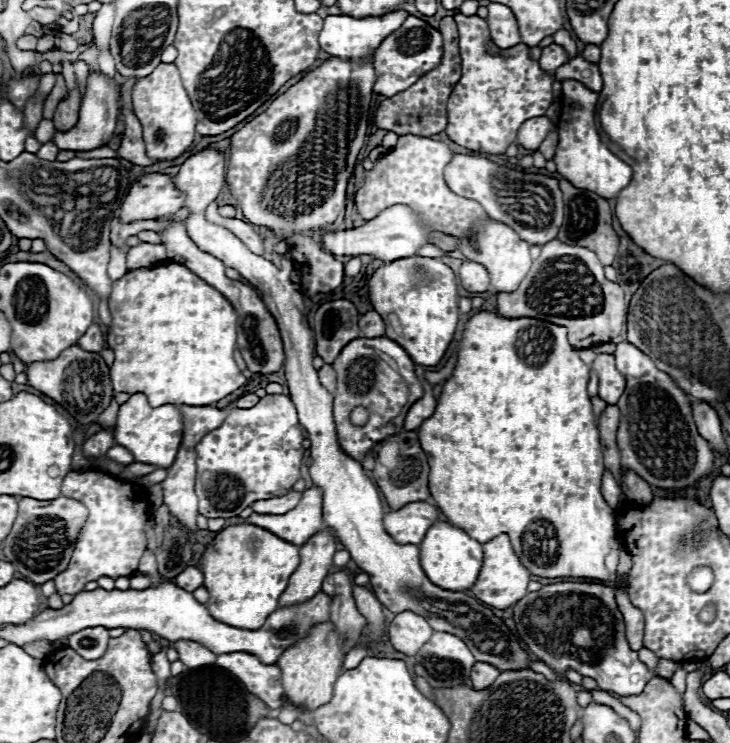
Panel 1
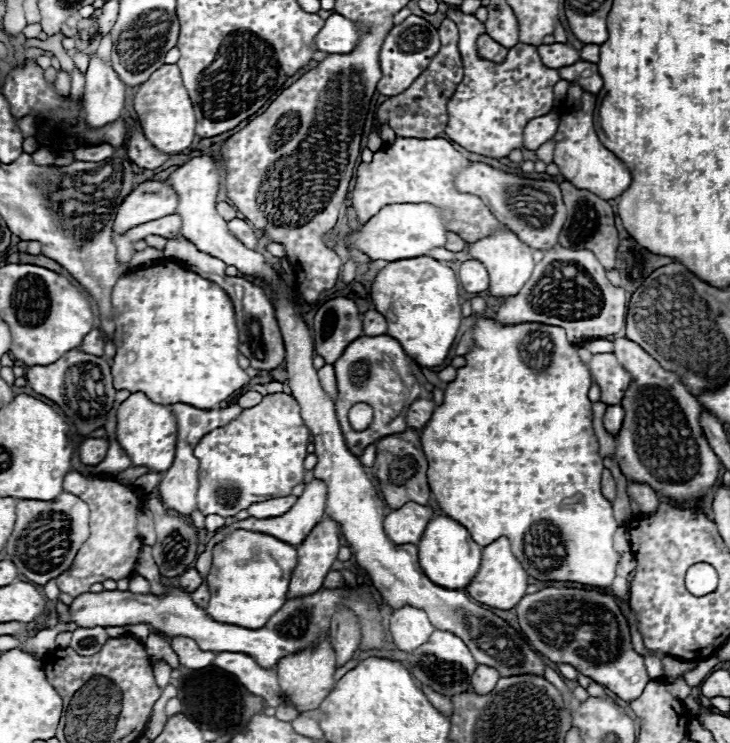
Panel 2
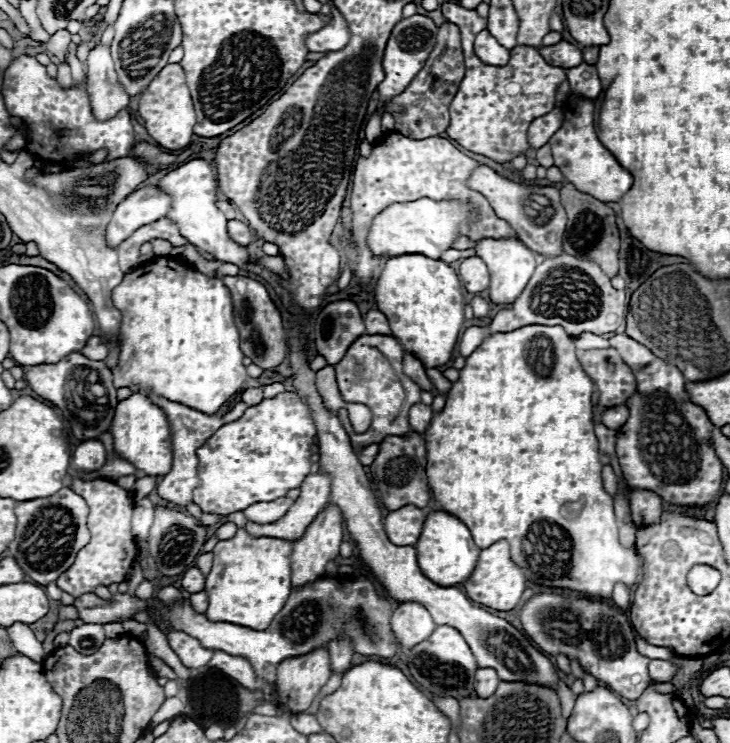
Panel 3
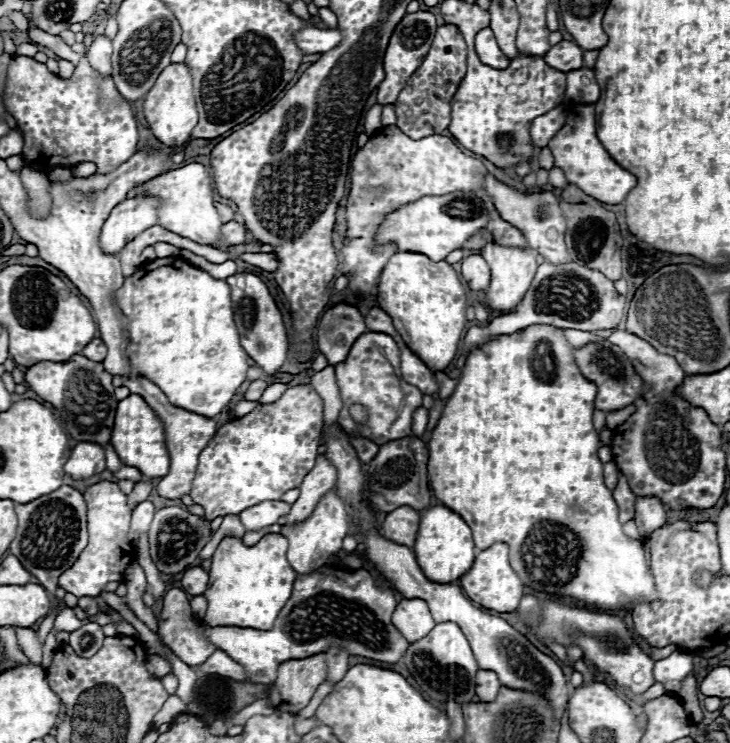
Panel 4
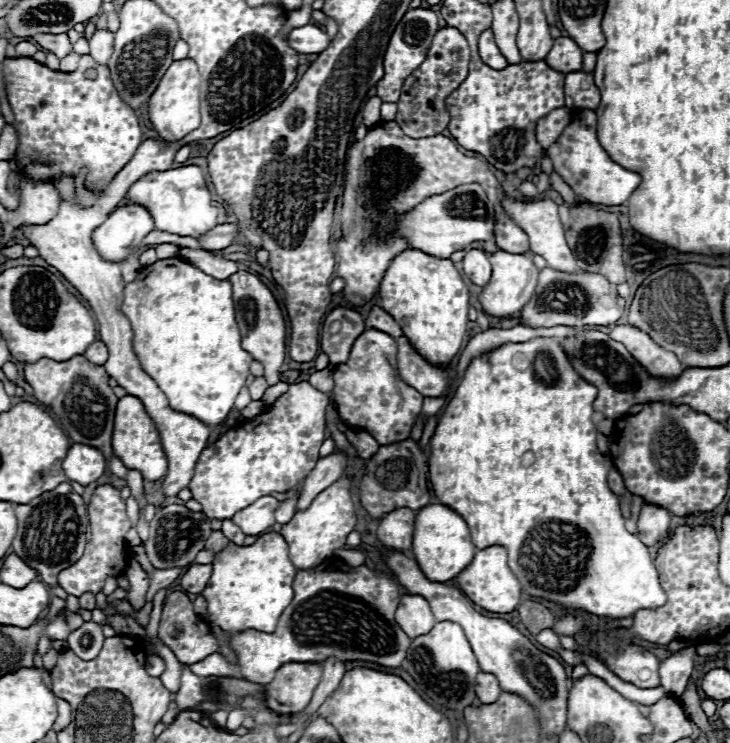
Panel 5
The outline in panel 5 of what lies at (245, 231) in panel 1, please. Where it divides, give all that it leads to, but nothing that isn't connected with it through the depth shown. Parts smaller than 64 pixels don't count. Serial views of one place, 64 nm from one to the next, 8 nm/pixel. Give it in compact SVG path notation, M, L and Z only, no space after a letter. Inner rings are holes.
M228 222L228 224L218 224L214 230L210 230L206 238L200 238L200 244L208 250L222 250L238 240L240 240L238 226L234 222Z

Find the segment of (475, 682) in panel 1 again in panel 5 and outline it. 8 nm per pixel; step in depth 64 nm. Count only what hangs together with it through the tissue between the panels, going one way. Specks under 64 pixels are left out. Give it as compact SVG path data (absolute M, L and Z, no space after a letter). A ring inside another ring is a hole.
M480 672L478 678L476 678L476 696L480 698L482 704L490 704L498 698L500 694L500 686L498 686L498 680L494 674L488 674L488 672Z

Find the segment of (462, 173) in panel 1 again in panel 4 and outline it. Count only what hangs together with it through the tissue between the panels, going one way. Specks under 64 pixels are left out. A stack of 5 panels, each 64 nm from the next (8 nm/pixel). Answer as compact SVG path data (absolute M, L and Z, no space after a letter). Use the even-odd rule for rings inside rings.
M486 174L486 178L482 180L482 188L488 192L492 204L496 206L496 210L500 214L500 218L510 222L512 226L516 226L524 234L528 248L542 254L548 262L568 262L570 260L566 244L564 244L566 218L564 218L564 214L558 206L558 198L556 198L554 192L550 192L550 190L520 192L520 190L496 180L492 174Z

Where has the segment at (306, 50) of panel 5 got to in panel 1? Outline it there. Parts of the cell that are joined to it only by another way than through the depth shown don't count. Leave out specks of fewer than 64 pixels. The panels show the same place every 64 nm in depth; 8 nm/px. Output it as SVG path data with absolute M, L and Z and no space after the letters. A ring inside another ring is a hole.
M394 10L384 16L370 16L370 18L352 18L352 16L326 16L324 18L324 28L320 32L320 48L328 52L330 56L342 58L342 60L352 60L356 64L364 64L372 52L382 44L386 36L396 32L404 20L408 18L406 10Z

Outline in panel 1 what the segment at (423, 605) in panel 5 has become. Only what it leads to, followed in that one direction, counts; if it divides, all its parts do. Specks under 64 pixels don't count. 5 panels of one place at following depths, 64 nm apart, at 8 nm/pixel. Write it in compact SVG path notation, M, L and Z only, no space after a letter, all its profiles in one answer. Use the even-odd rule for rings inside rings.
M414 612L398 614L388 628L392 646L406 656L414 656L430 640L432 632L434 630L428 626L426 618Z

